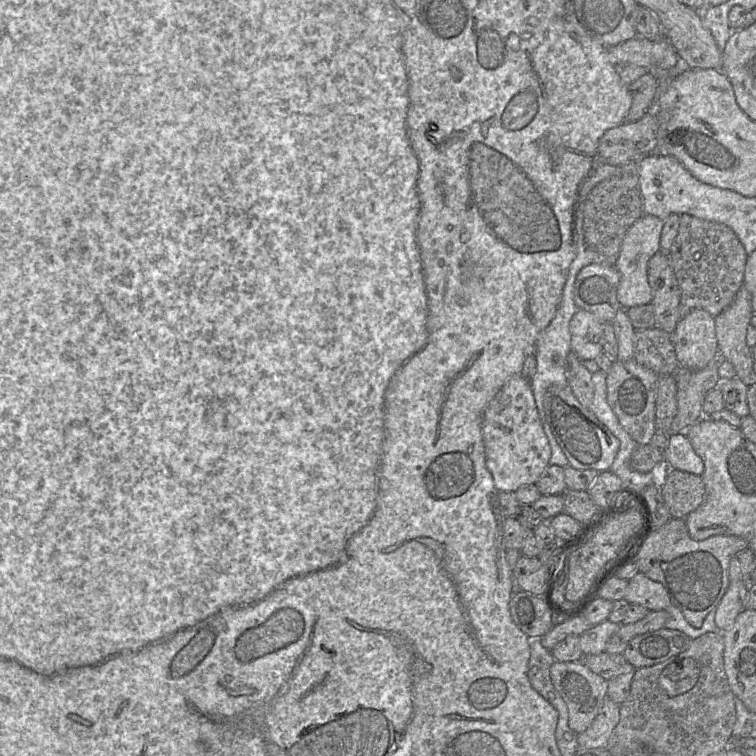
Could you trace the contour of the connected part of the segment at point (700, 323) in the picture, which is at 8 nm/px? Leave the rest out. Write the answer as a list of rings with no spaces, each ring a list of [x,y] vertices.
[[[693,309],[686,316],[680,318],[671,338],[680,367],[700,370],[719,357],[715,317],[704,309]]]

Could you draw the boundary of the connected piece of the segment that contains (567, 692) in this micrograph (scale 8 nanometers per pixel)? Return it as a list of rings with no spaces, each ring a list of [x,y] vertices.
[[[554,661],[550,675],[555,689],[567,705],[570,729],[576,734],[584,732],[596,718],[607,696],[608,681],[592,672],[582,661]]]

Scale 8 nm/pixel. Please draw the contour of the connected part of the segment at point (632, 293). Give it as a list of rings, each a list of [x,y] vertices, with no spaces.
[[[643,214],[628,230],[622,243],[615,267],[620,274],[617,298],[621,308],[650,304],[653,292],[648,281],[648,262],[661,250],[661,233],[664,221],[657,216]]]

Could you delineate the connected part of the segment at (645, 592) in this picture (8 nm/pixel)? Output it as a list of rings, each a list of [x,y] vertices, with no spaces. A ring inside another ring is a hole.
[[[639,572],[628,581],[624,599],[629,604],[638,604],[648,611],[665,610],[671,605],[664,586]]]

